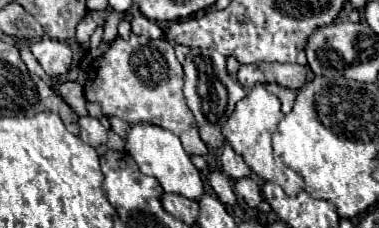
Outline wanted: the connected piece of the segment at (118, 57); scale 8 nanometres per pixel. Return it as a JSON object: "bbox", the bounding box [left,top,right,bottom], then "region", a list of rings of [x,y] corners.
{"bbox":[85,34,207,156],"region":[[[131,34],[129,40],[123,40],[123,38],[117,36],[113,40],[113,44],[109,46],[109,50],[105,54],[101,54],[99,58],[95,58],[91,62],[91,66],[87,68],[85,90],[91,90],[91,96],[95,98],[95,100],[89,100],[89,102],[99,104],[101,112],[107,118],[117,116],[117,118],[125,120],[127,124],[155,124],[155,126],[161,126],[161,128],[171,130],[175,136],[181,138],[183,148],[189,156],[193,156],[193,154],[207,156],[207,146],[199,138],[195,118],[193,118],[191,110],[185,104],[181,88],[183,88],[183,68],[181,68],[177,56],[175,56],[173,46],[165,40],[153,40],[151,42],[151,40],[147,40],[143,36],[137,36],[137,34]]]}

